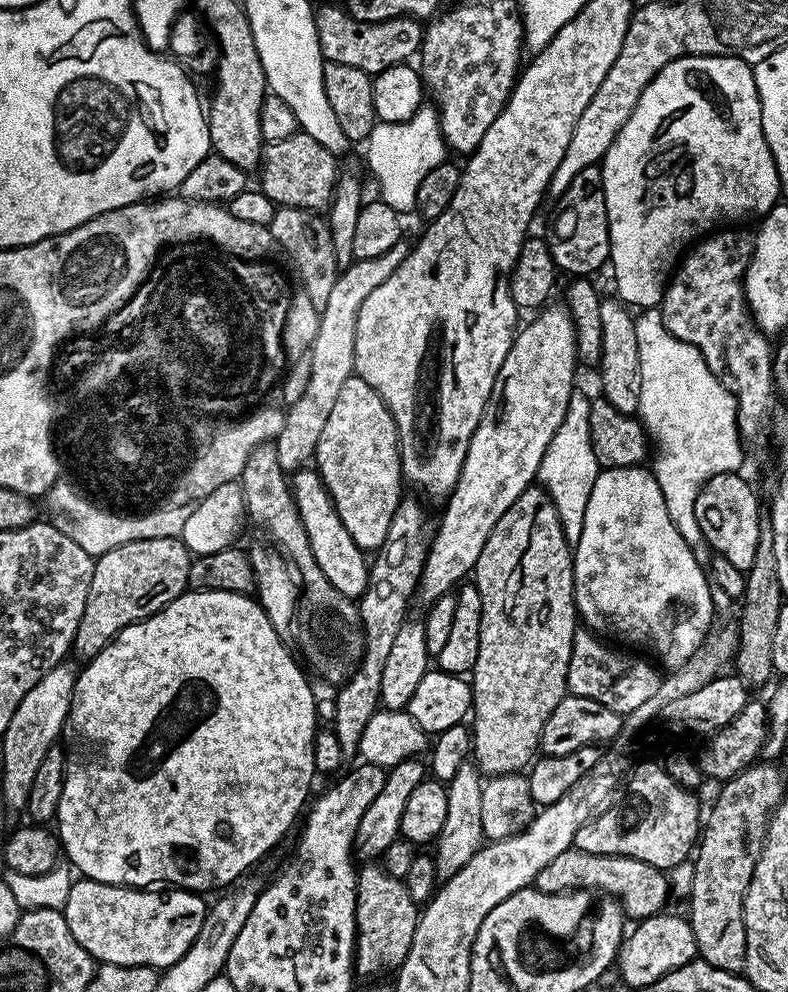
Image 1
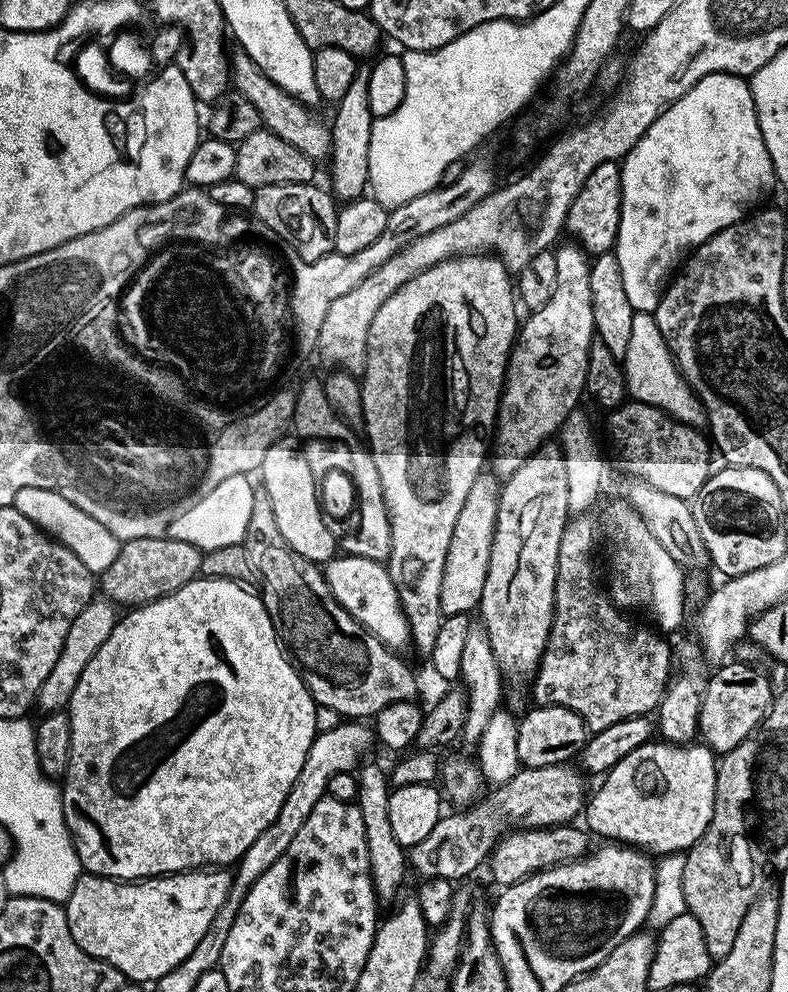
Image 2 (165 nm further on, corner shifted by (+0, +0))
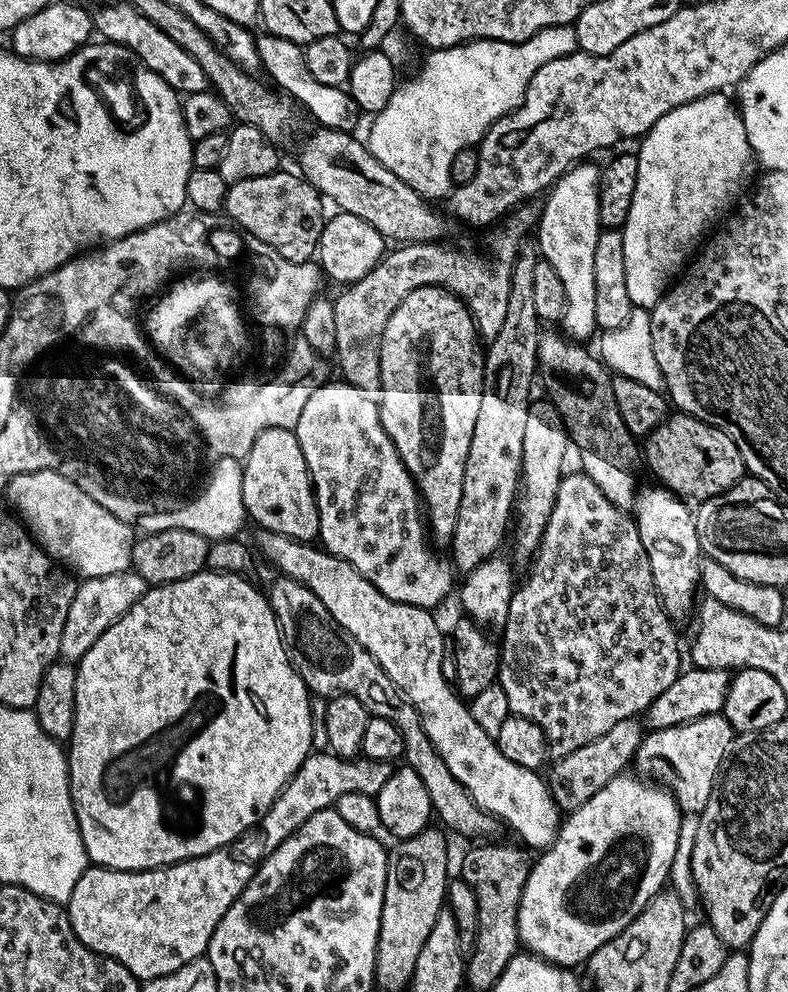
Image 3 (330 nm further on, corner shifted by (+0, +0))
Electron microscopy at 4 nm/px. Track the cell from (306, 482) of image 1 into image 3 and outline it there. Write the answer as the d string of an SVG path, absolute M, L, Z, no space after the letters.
M275 428L258 434L258 442L250 446L250 454L242 461L242 502L247 519L252 520L265 532L281 532L295 540L312 542L319 537L320 523L316 509L316 493L312 491L312 477L308 474L306 458L302 458L302 446L291 428Z

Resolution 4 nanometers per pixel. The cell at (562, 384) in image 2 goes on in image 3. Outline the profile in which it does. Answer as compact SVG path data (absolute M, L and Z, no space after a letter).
M592 162L572 165L552 185L544 210L542 208L538 214L538 252L543 260L554 266L554 270L558 270L562 290L566 290L562 332L576 342L588 342L592 332L597 331L594 318L594 246L602 231L598 218L600 168L588 163Z

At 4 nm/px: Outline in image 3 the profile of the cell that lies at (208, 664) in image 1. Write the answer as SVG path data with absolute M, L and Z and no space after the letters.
M205 570L173 584L149 587L144 597L134 606L130 606L130 610L126 614L122 614L122 618L118 622L114 622L114 626L110 626L110 630L106 630L106 634L102 634L102 638L98 638L98 642L94 642L94 646L90 646L90 650L86 650L86 654L75 665L78 686L76 687L74 730L72 731L72 739L67 741L66 744L68 781L70 782L70 798L78 822L78 830L82 834L82 842L88 859L93 865L101 868L117 868L119 872L143 872L150 868L163 868L170 864L178 864L182 860L193 860L195 856L205 856L211 852L227 849L231 845L228 844L231 840L238 839L247 828L254 827L259 820L261 823L267 817L268 811L272 809L273 802L284 791L284 785L292 779L293 774L302 767L306 757L313 751L309 690L302 682L302 678L294 670L294 666L288 661L288 651L284 649L284 640L280 636L280 627L276 624L276 615L272 613L267 595L263 591L259 592L251 584L252 582L251 579L242 576L231 576L230 574Z

